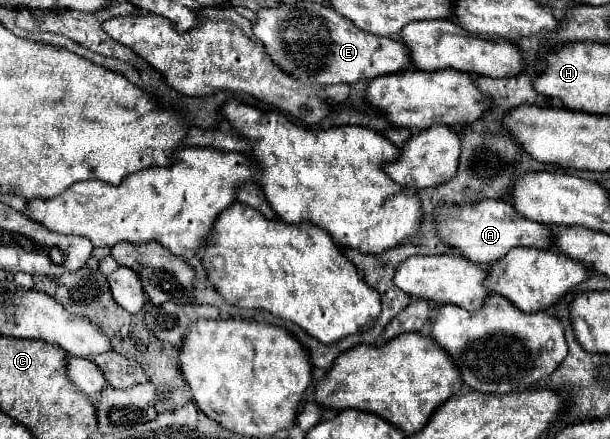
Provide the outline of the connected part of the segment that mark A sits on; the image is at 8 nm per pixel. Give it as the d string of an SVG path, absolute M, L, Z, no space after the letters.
M482 200L478 204L444 206L438 210L436 218L440 238L454 246L458 254L470 258L470 262L480 266L488 266L502 260L516 246L528 246L538 250L554 248L554 234L550 226L522 218L522 214L518 214L514 206L506 200Z

